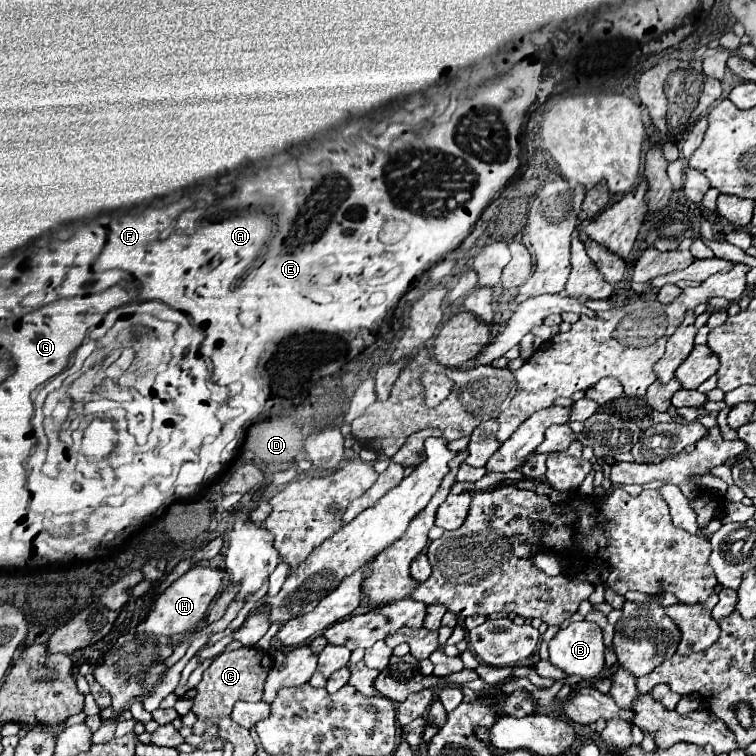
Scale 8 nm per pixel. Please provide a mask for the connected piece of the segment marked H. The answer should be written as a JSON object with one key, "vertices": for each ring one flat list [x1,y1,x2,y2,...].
{"vertices":[[195,566,189,572,185,572,179,580,169,584,153,602,153,608,149,616,137,626,137,630,143,634,155,634,155,636,173,636,173,634,185,634,193,630,203,618,207,608,211,606,211,600,221,590,221,572,207,568,207,566]]}

